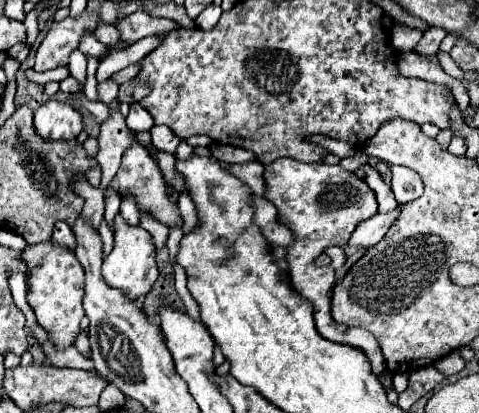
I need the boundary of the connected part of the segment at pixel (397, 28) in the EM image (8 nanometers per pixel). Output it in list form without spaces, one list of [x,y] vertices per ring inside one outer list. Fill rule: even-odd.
[[[394,24],[390,30],[392,44],[400,52],[410,52],[416,46],[416,42],[422,38],[422,34],[424,32],[420,28],[410,28],[410,26],[402,26],[402,24]]]

